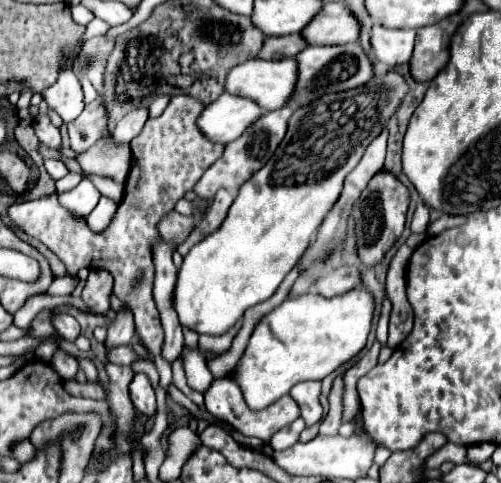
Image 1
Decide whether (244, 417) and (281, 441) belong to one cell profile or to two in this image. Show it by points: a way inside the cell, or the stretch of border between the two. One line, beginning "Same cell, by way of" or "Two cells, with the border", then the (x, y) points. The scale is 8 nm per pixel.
Two cells, with the border (269, 444), (276, 432), (282, 431), (282, 428), (290, 427), (290, 424), (293, 424), (301, 417)

